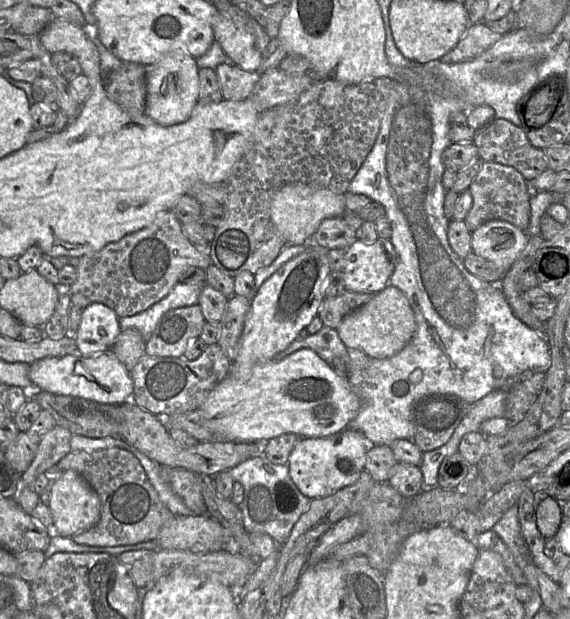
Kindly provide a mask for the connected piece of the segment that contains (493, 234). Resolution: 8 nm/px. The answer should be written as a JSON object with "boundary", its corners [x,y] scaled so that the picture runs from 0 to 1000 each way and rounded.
{"boundary":[[[860,355],[828,375],[828,402],[837,414],[889,439],[928,389],[928,380],[882,355]]]}

